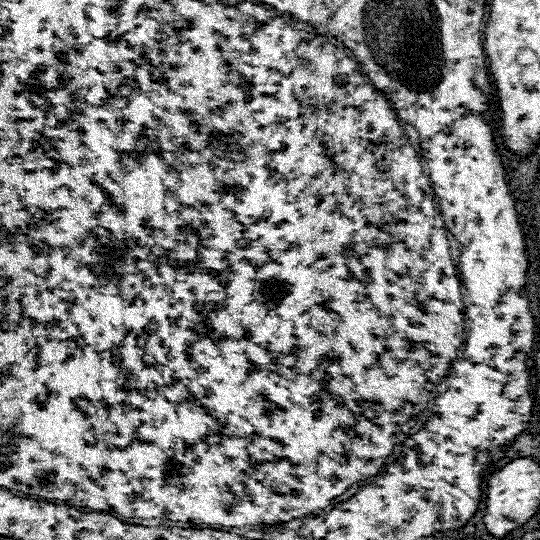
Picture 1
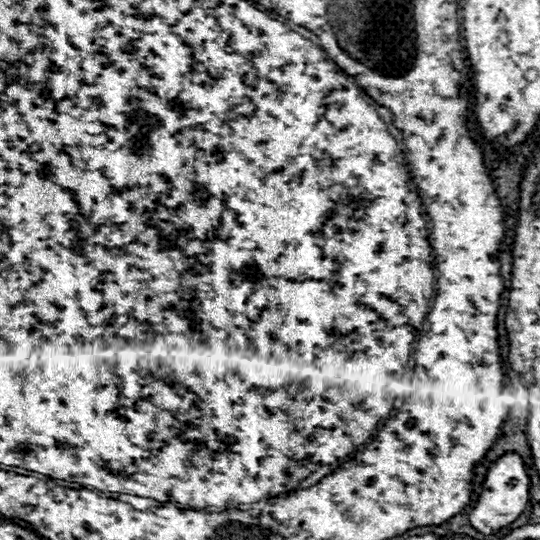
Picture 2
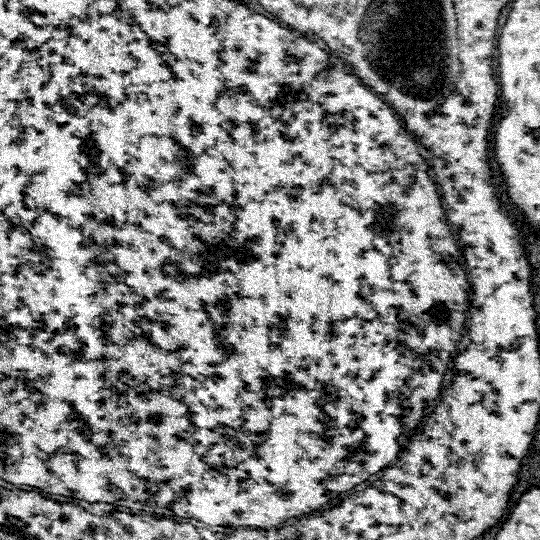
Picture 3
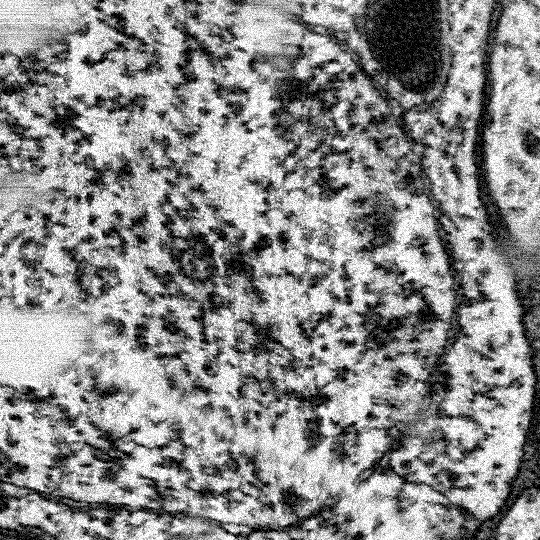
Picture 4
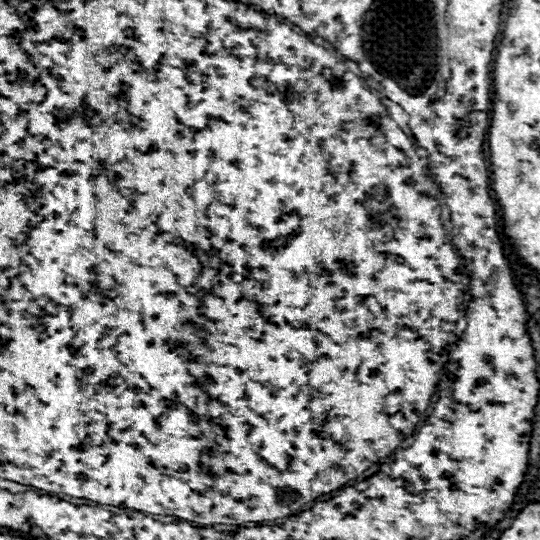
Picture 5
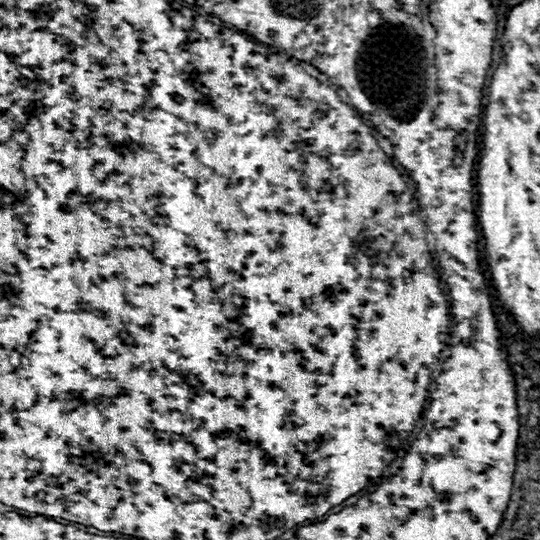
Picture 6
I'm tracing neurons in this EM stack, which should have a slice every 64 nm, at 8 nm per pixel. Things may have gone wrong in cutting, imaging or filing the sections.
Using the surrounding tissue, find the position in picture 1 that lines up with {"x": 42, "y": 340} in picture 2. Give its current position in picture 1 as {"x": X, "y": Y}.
{"x": 80, "y": 359}

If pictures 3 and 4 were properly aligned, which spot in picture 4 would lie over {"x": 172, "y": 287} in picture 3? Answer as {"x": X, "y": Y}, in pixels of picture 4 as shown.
{"x": 160, "y": 294}

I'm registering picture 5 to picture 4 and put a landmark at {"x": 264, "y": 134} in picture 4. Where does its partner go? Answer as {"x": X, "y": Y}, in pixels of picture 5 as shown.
{"x": 270, "y": 137}

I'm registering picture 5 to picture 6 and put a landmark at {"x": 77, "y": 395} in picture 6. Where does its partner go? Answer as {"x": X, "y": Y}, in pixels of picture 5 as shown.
{"x": 93, "y": 372}

